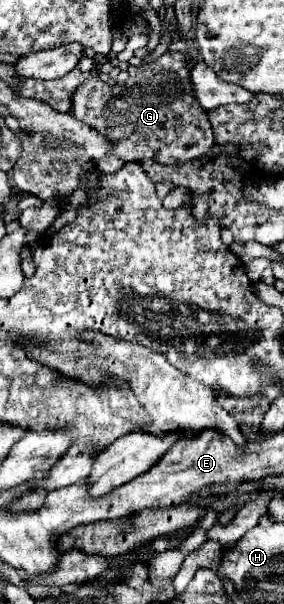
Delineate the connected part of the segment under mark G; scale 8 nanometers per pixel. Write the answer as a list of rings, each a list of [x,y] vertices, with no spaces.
[[[166,51],[160,59],[152,63],[144,63],[140,67],[130,65],[128,67],[128,81],[124,85],[108,85],[100,79],[84,81],[72,95],[72,115],[80,119],[82,123],[98,129],[106,137],[110,137],[116,143],[114,155],[122,157],[126,161],[142,161],[152,159],[160,165],[184,165],[192,159],[206,157],[216,139],[212,125],[208,121],[208,113],[196,105],[196,97],[192,97],[192,79],[190,79],[192,63],[184,53],[170,53]]]

